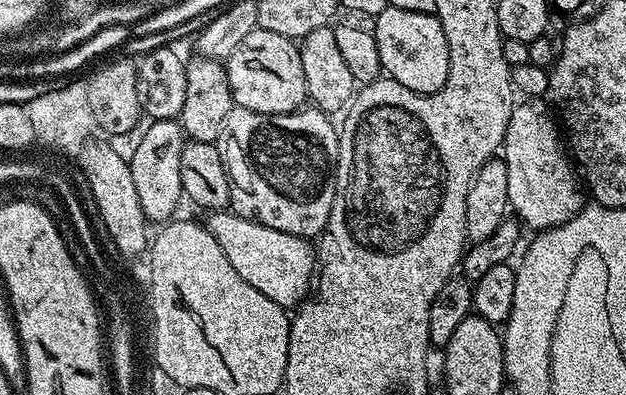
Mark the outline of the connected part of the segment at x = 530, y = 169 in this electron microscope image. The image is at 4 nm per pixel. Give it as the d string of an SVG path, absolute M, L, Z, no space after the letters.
M516 104L513 115L509 115L509 127L505 131L501 150L505 171L509 171L509 206L514 216L526 228L528 225L529 228L535 229L531 231L557 227L573 219L573 215L577 215L585 204L584 190L575 186L577 173L565 148L560 126L552 114L552 118L547 114L548 106L544 105Z

